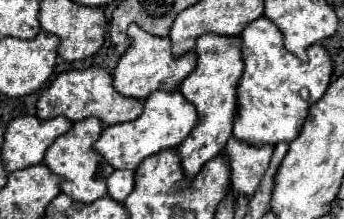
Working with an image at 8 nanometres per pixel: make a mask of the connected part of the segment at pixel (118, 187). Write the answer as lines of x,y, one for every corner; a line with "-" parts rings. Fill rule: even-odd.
114,170
108,180
108,196
116,202
124,202
126,196
132,192
134,188
134,172
124,172
124,170

